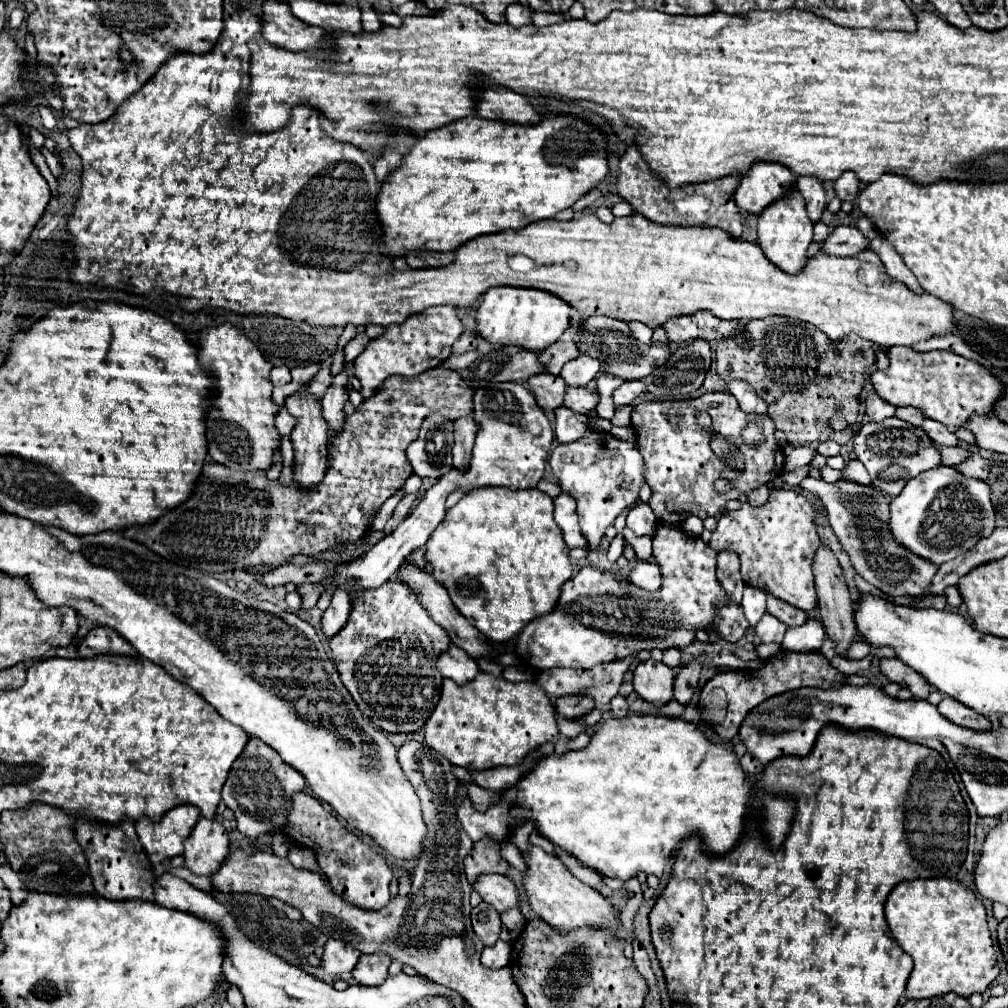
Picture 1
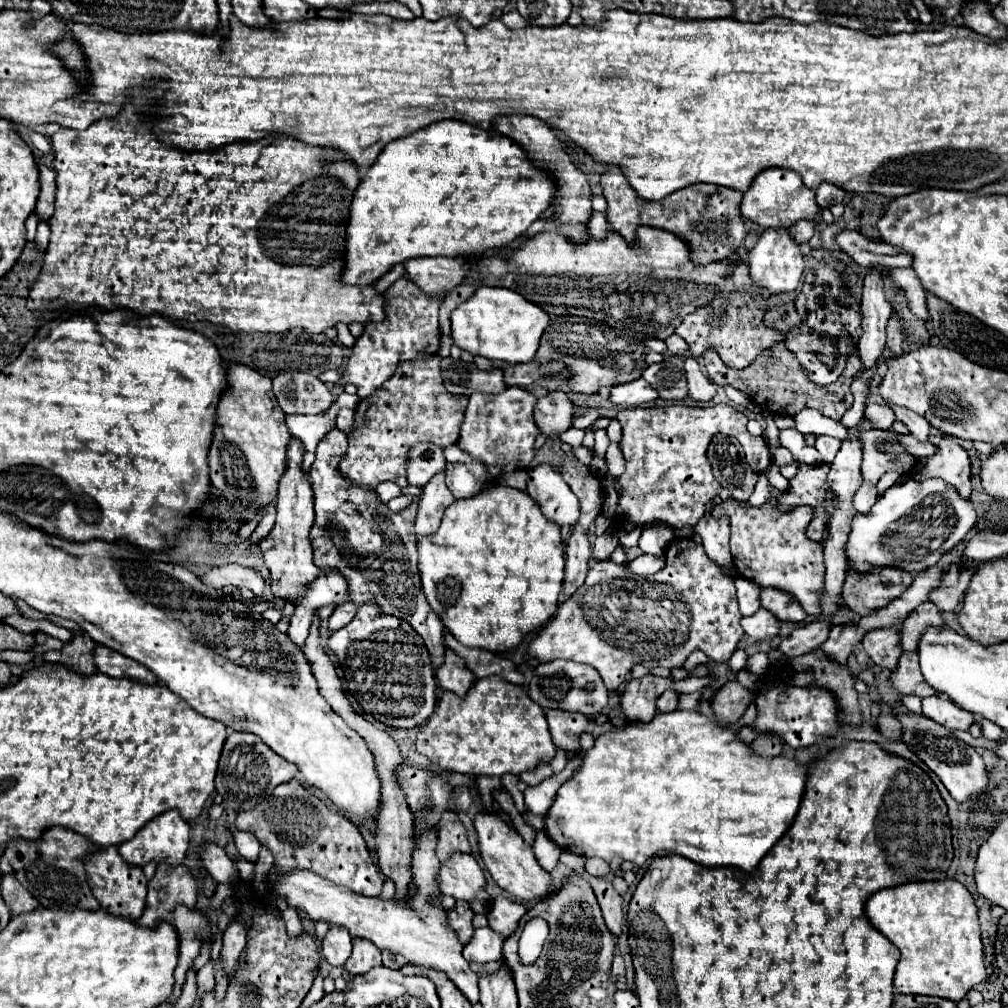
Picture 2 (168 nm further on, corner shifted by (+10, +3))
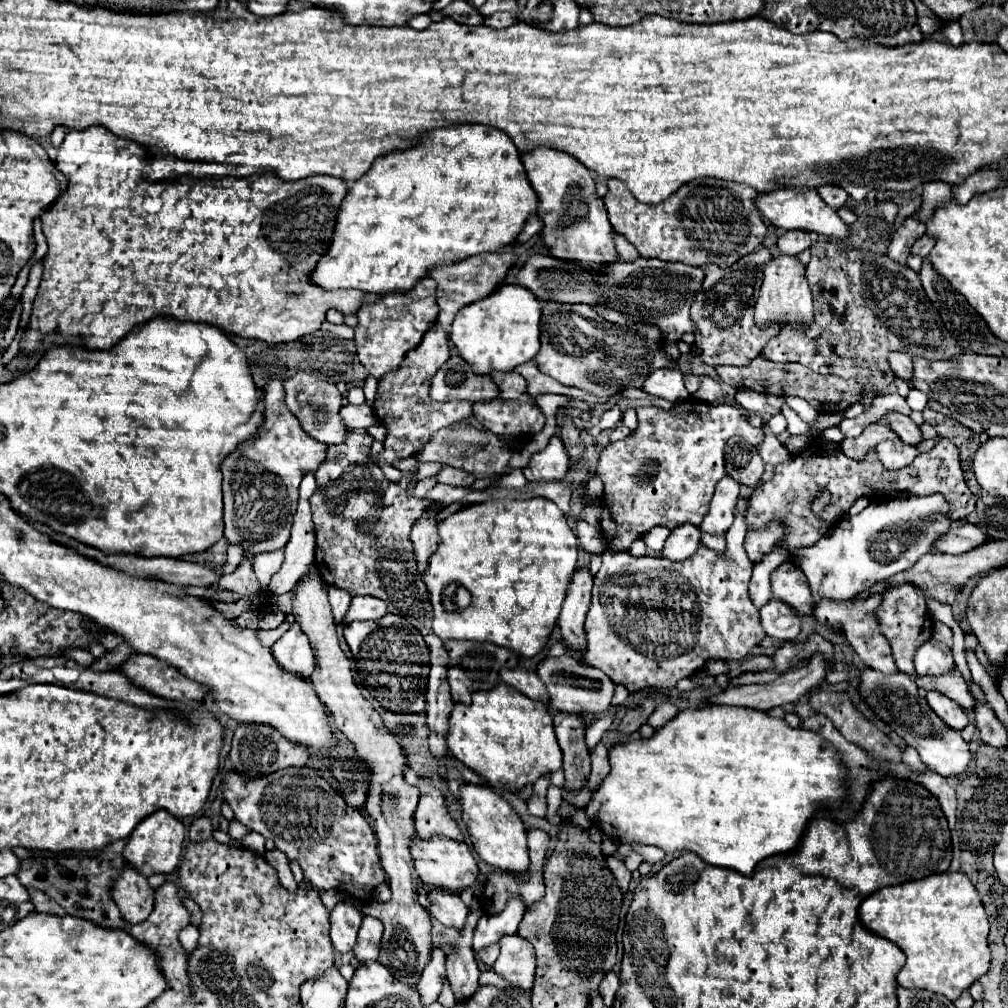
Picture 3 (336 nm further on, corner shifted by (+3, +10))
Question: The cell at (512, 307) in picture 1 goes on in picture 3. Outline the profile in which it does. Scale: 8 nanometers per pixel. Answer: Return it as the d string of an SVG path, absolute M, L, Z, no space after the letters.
M505 284L489 298L461 308L453 320L449 340L475 374L485 376L493 370L511 372L515 366L533 360L539 352L539 320L541 302L523 286Z

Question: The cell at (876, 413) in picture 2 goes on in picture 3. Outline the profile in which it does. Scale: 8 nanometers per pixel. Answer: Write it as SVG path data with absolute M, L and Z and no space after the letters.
M889 414L889 426L891 430L909 446L919 446L923 442L923 436L921 436L921 430L919 426L909 418L909 416L903 416L903 414Z

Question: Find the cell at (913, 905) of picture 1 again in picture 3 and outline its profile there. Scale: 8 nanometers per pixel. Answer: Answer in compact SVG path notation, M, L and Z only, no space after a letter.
M943 872L881 888L861 902L859 920L869 932L891 940L905 952L905 966L897 974L903 988L927 988L957 1000L963 990L989 970L987 914L979 892L963 872Z

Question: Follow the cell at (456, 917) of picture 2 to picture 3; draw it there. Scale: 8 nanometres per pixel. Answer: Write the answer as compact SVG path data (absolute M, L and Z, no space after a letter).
M431 888L429 890L429 914L437 918L443 926L461 930L465 924L465 918L469 914L469 908L463 904L457 892L441 890L441 888Z

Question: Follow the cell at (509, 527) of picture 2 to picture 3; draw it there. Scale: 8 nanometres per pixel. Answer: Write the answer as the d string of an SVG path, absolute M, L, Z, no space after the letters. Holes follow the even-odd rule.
M537 498L537 500L529 500L529 502L483 502L481 506L467 506L465 510L451 514L443 522L439 522L437 530L439 530L439 546L437 546L435 554L431 556L431 562L423 574L423 582L427 586L429 600L433 606L433 632L441 640L491 642L497 646L505 646L505 648L509 648L521 656L527 656L527 658L535 656L547 644L547 638L555 628L563 600L567 596L567 586L571 582L571 576L573 576L575 564L577 564L577 536L571 532L565 514L557 506L553 506L553 502L545 502L545 498ZM461 588L465 588L471 594L467 604L459 602L459 590Z

